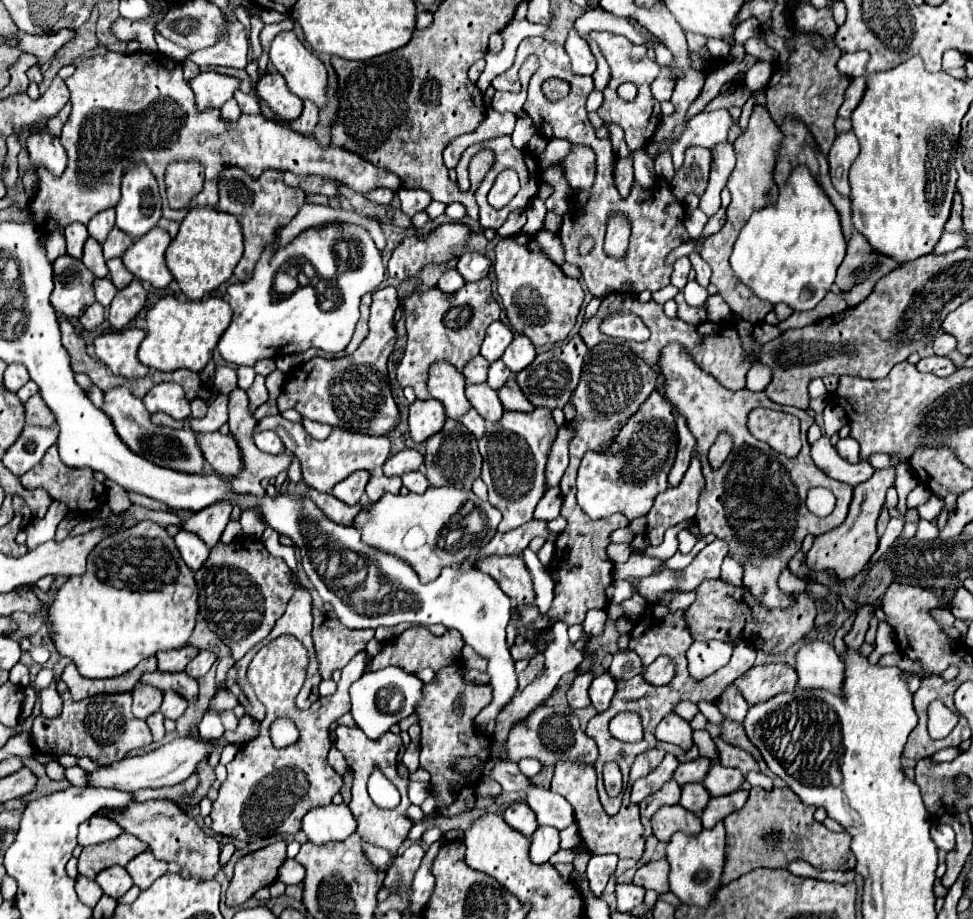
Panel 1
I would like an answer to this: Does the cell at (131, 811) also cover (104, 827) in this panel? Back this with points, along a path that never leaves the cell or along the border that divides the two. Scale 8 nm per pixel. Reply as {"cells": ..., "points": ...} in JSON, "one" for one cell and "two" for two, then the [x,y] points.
{"cells":"two","points":[[108,815],[111,819],[114,819],[114,821],[118,821],[121,824],[121,827],[124,829],[124,834]]}

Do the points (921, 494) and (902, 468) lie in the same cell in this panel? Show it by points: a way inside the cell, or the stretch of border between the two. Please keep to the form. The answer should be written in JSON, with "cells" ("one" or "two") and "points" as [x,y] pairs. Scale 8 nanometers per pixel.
{"cells":"two","points":[[908,508],[907,497],[909,496],[909,493],[911,493],[911,491],[913,491],[913,489],[917,485],[919,485],[920,482]]}

